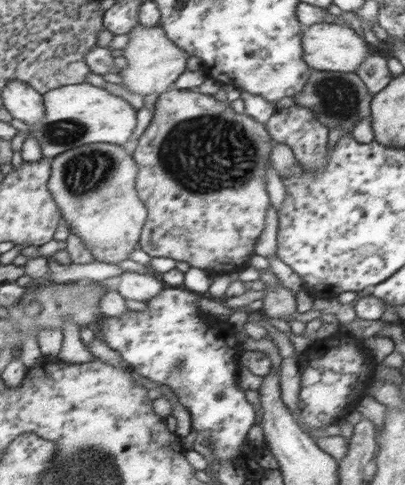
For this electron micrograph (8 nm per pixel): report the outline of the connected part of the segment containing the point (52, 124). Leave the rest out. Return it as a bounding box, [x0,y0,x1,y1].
[29,83,137,159]

